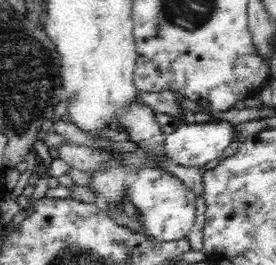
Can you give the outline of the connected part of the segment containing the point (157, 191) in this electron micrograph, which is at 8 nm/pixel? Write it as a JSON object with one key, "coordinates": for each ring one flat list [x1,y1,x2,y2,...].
{"coordinates":[[141,168,136,181,131,184,131,202,139,210,138,220,150,235,162,242,187,238,196,215,197,195,183,181,160,168]]}

